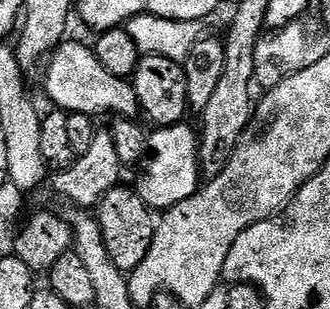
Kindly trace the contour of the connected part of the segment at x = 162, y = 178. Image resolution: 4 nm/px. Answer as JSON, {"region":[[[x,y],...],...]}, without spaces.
{"region":[[[182,122],[176,125],[161,126],[153,130],[149,136],[148,158],[144,165],[146,172],[144,172],[139,181],[136,182],[136,188],[146,205],[155,211],[165,211],[174,205],[178,205],[180,202],[183,202],[184,199],[188,199],[192,194],[197,193],[200,188],[202,179],[198,149],[200,137],[197,130],[195,128],[193,130],[189,125],[187,122]]]}

